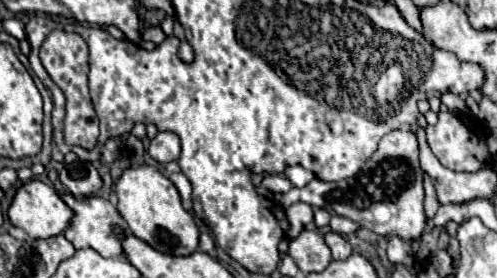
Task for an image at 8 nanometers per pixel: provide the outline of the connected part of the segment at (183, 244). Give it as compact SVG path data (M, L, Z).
M141 165L137 169L123 171L121 179L115 183L115 191L119 197L117 209L135 237L153 249L175 257L187 257L199 249L199 229L193 215L181 207L181 197L175 185L155 167Z

